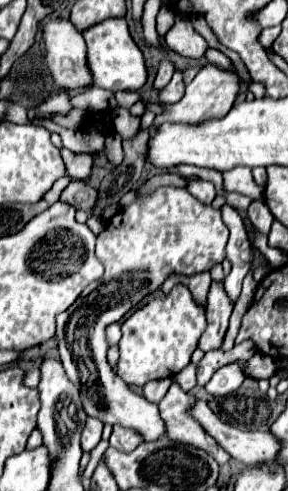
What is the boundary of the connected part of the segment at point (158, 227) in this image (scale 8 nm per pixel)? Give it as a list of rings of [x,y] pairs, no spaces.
[[[160,187],[152,195],[134,201],[132,205],[128,205],[124,211],[116,213],[106,223],[104,233],[100,233],[98,241],[96,241],[96,257],[104,265],[104,275],[98,281],[92,281],[82,291],[82,295],[74,301],[74,305],[70,305],[62,315],[56,317],[56,335],[60,341],[58,351],[60,351],[62,365],[66,369],[68,379],[78,387],[84,411],[90,417],[96,417],[108,425],[122,425],[132,431],[138,431],[138,435],[142,435],[144,441],[156,441],[156,439],[166,437],[166,423],[162,423],[158,407],[154,403],[146,401],[136,391],[132,391],[112,371],[110,363],[106,361],[108,343],[106,343],[104,329],[106,329],[106,325],[120,321],[148,293],[156,291],[168,273],[176,271],[176,273],[184,273],[184,275],[194,275],[200,271],[210,271],[210,267],[214,263],[224,261],[226,241],[228,241],[228,227],[224,225],[220,211],[210,205],[200,203],[198,199],[194,199],[194,195],[190,195],[186,189],[180,189],[180,187]]]

